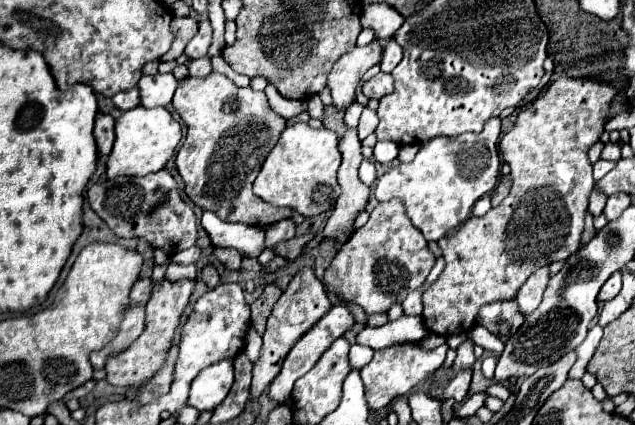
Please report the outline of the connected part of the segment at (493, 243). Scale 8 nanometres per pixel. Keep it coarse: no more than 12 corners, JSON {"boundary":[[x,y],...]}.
{"boundary":[[563,76],[499,142],[509,196],[439,240],[443,336],[581,246],[615,86]]}

